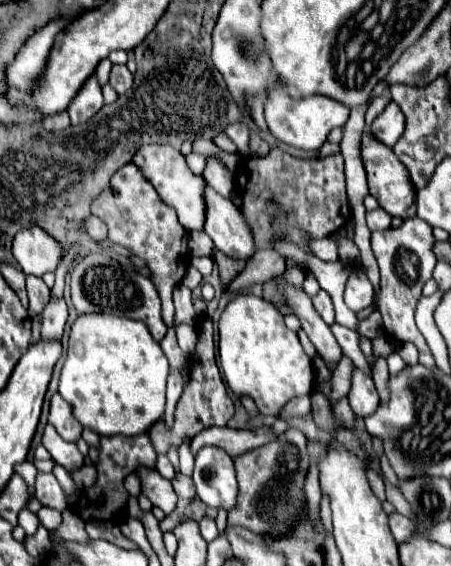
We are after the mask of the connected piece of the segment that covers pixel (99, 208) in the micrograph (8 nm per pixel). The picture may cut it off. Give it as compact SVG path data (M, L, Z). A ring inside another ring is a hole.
M129 162L121 170L117 170L109 182L109 188L105 188L95 202L91 204L91 214L101 218L107 224L107 238L113 244L121 244L129 250L133 250L135 256L143 258L147 266L153 272L153 282L157 286L157 292L161 296L161 316L167 328L173 326L175 320L175 308L173 308L173 288L181 282L187 270L187 258L189 258L189 234L183 226L179 226L177 214L171 206L167 206L149 180L143 178L139 168Z

